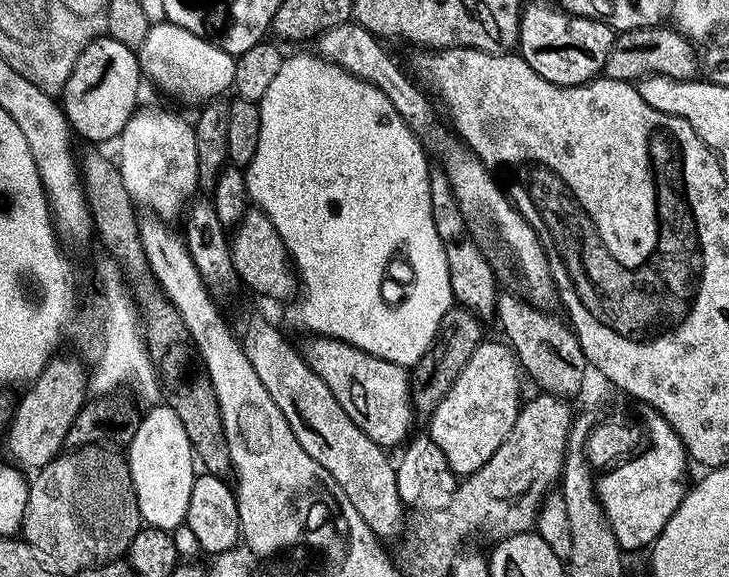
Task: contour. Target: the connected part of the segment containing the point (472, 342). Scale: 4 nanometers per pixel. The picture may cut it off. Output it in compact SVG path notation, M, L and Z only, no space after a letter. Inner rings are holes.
M451 307L438 326L438 330L446 334L437 340L421 353L417 359L418 364L414 370L412 368L411 379L411 402L415 415L426 420L430 419L435 412L439 402L444 398L447 391L451 388L458 375L460 375L463 366L467 364L473 352L482 342L480 326L474 319L474 316L462 308ZM435 344L435 345L434 345Z

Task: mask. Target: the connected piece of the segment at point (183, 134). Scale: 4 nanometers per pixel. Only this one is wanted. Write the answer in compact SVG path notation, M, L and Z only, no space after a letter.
M160 108L137 109L131 114L129 121L118 137L120 152L116 155L116 163L122 180L132 200L148 208L165 222L172 221L183 213L187 200L195 193L197 184L197 136L195 127L182 117Z

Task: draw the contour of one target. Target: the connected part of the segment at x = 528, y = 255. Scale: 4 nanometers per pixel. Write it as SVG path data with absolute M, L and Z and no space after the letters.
M344 21L333 30L324 32L317 38L316 47L328 54L331 59L344 62L348 69L354 70L362 78L379 83L379 86L387 92L389 99L392 99L397 106L397 111L402 113L409 130L417 136L417 139L422 140L425 147L438 152L439 165L442 166L448 180L447 187L471 235L474 238L479 237L480 226L492 226L491 242L487 248L485 246L484 256L497 283L503 289L515 288L525 299L523 301L535 309L545 310L544 308L556 306L557 289L550 276L549 263L535 230L517 211L509 195L506 192L505 195L499 188L487 168L472 156L464 145L450 136L451 131L447 125L438 122L439 115L429 95L405 75L397 65L395 57L386 52L368 29L353 22Z

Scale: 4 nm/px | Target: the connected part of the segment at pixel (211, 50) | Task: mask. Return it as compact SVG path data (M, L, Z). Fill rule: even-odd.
M167 20L151 25L136 53L141 73L188 104L206 102L234 86L237 59Z

